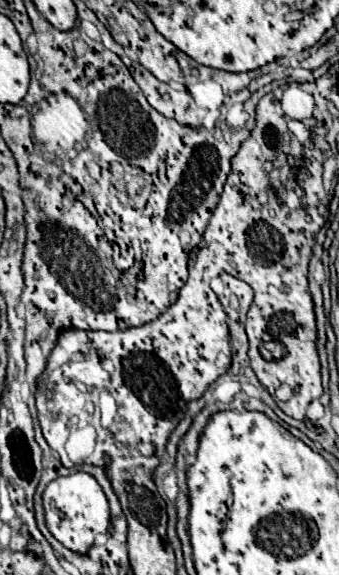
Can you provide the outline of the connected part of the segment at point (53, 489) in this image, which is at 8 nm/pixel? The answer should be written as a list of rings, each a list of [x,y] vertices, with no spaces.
[[[77,471],[67,477],[57,477],[51,481],[43,493],[43,505],[45,505],[45,519],[47,527],[53,533],[57,541],[61,541],[65,547],[77,553],[85,553],[97,533],[105,533],[109,529],[109,503],[107,497],[97,483],[97,479],[89,473]]]

